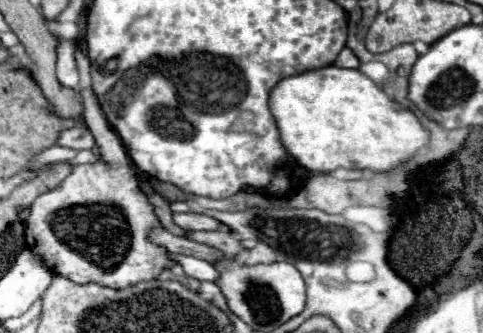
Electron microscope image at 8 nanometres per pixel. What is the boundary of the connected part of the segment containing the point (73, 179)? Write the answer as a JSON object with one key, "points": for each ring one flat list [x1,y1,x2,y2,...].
{"points":[[80,48,76,54,76,66,80,72,78,88,80,88,80,96,84,104,84,120,90,132,94,134,96,144,100,146,102,158,96,164,74,166,72,172,66,176,66,180,58,188,34,200,34,204,30,206,30,216,26,220,26,244,30,246,32,252,40,254,46,260,46,266,54,274,70,278,76,284,94,282,94,284,108,286,108,288,126,288,142,280,154,280,164,268,174,266,174,262,168,260,166,250,148,240,148,230,154,226,160,226,160,222,148,202,148,196,138,188,136,176,130,170,130,160,126,156,126,150,118,134,112,132,112,128,108,126,104,118,104,112,98,106,96,94,92,90,92,80,90,80,90,60]]}

